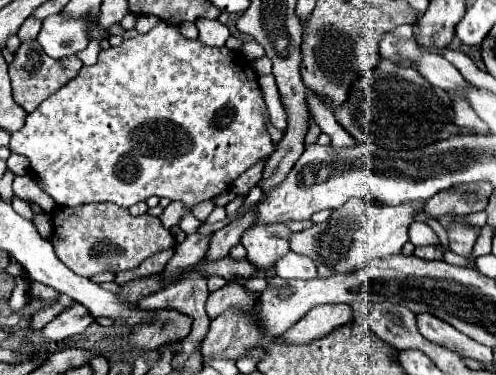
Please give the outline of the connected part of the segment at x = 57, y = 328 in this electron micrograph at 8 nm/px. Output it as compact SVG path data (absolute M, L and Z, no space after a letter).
M75 302L71 308L63 310L59 316L55 316L49 324L45 324L39 332L39 336L43 340L49 340L49 342L59 342L63 338L69 338L69 336L75 336L75 334L83 334L85 328L93 322L93 316L89 314L89 310Z

